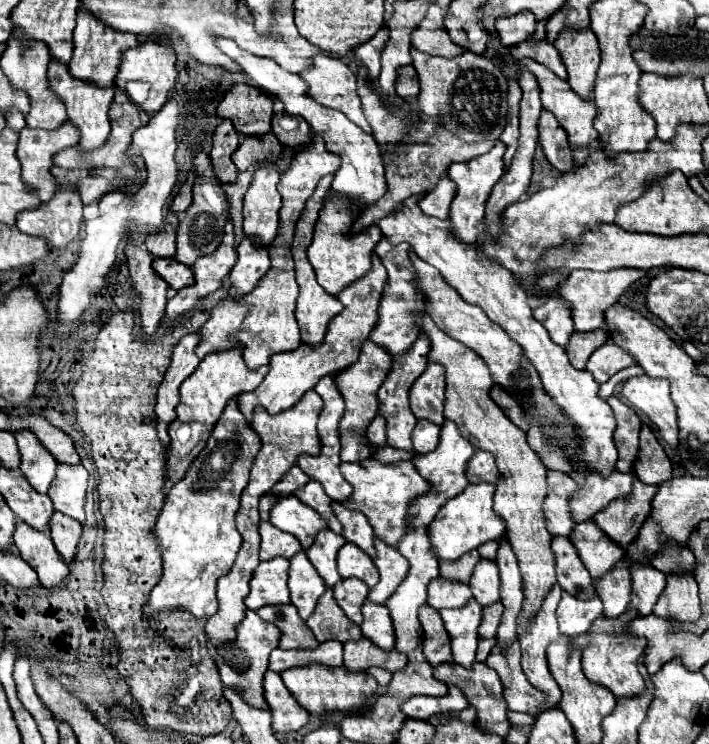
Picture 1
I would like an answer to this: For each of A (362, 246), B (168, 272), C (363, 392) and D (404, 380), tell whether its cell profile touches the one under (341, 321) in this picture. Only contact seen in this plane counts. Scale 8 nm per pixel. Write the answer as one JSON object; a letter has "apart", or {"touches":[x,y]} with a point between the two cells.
{"A":{"touches":[359,277]},"B":"apart","C":{"touches":[356,360]},"D":"apart"}

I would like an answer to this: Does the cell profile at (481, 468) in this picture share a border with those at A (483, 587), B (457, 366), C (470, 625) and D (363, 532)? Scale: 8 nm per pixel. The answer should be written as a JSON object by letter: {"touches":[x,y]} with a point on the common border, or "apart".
{"A":"apart","B":{"touches":[494,461]},"C":"apart","D":"apart"}

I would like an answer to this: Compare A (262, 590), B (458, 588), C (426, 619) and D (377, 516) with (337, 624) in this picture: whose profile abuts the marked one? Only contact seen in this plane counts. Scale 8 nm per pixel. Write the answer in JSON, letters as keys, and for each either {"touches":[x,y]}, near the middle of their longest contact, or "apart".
{"A":"apart","B":"apart","C":"apart","D":"apart"}

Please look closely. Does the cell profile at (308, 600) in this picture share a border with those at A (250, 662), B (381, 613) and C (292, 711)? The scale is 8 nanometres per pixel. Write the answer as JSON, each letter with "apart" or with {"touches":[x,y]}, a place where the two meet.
{"A":"apart","B":"apart","C":"apart"}

